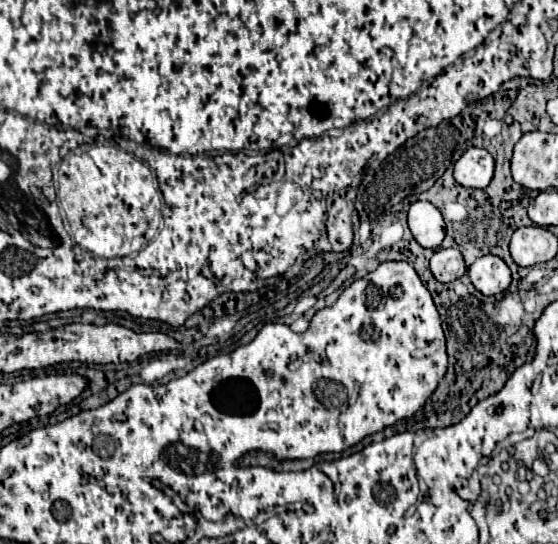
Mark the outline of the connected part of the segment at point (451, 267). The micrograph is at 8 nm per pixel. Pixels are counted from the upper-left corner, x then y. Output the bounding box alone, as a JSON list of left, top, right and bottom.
[431,248,465,282]

